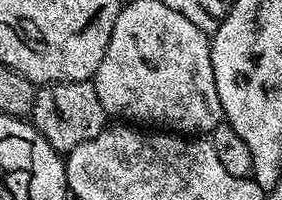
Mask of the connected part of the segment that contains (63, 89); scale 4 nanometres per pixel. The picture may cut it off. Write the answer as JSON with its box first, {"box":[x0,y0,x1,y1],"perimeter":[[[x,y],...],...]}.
{"box":[31,80,107,154],"perimeter":[[[87,80],[66,84],[47,84],[38,87],[31,123],[56,152],[67,154],[75,146],[83,146],[107,127],[107,117],[95,94],[95,86]]]}

